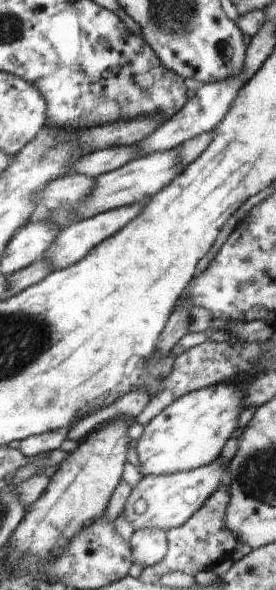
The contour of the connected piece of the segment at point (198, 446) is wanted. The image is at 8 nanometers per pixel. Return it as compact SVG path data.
M234 382L189 392L175 400L158 416L147 420L136 443L142 476L160 476L194 470L212 464L232 432L236 430L242 408L242 390Z

